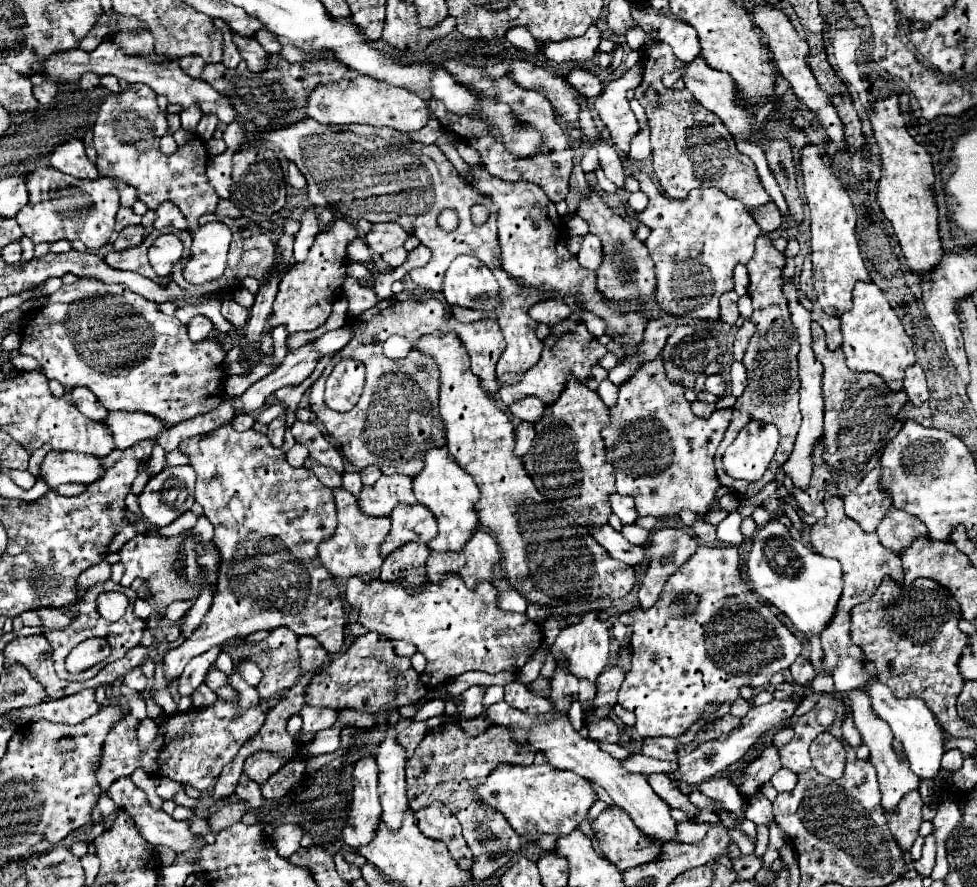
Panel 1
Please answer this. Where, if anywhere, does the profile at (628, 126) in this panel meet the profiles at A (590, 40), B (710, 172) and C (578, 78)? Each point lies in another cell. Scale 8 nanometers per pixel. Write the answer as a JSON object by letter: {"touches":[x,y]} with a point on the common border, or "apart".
{"A":"apart","B":{"touches":[642,73]},"C":{"touches":[600,93]}}

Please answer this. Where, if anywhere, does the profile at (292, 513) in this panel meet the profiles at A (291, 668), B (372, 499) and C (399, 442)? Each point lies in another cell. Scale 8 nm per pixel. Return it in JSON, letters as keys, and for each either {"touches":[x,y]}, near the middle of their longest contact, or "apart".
{"A":{"touches":[288,630]},"B":"apart","C":"apart"}

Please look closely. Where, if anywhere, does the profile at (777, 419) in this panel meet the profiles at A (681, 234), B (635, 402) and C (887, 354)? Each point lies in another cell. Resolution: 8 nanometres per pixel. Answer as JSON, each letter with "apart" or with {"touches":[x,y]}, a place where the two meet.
{"A":{"touches":[754,248]},"B":{"touches":[725,431]},"C":"apart"}

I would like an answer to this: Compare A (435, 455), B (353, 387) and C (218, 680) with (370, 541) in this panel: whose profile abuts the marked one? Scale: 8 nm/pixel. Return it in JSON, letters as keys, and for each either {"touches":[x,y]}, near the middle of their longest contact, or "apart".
{"A":"apart","B":"apart","C":"apart"}

